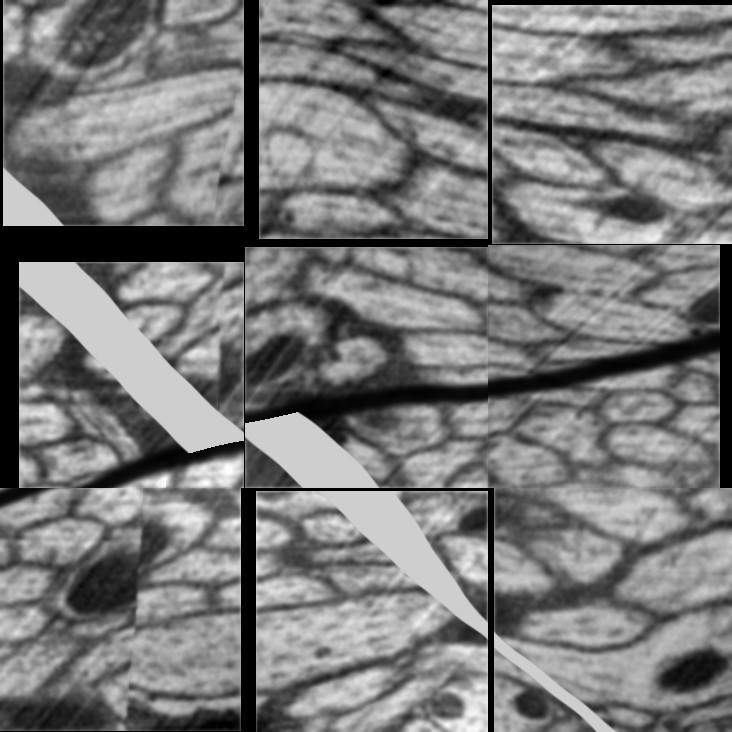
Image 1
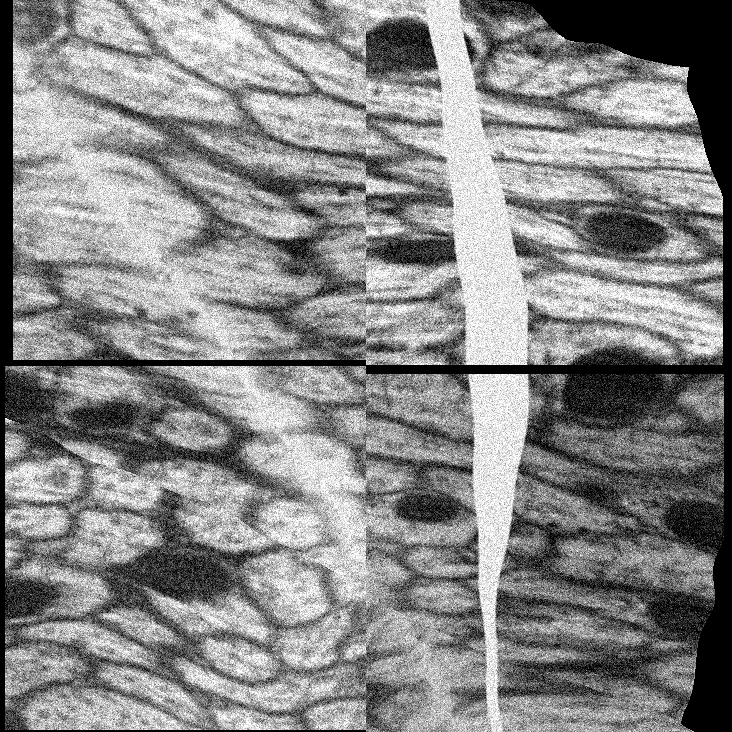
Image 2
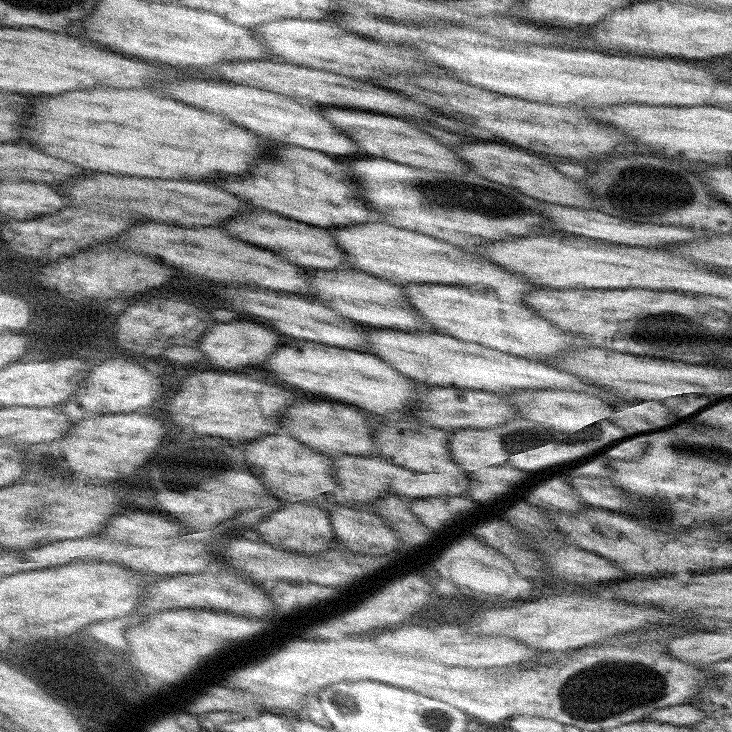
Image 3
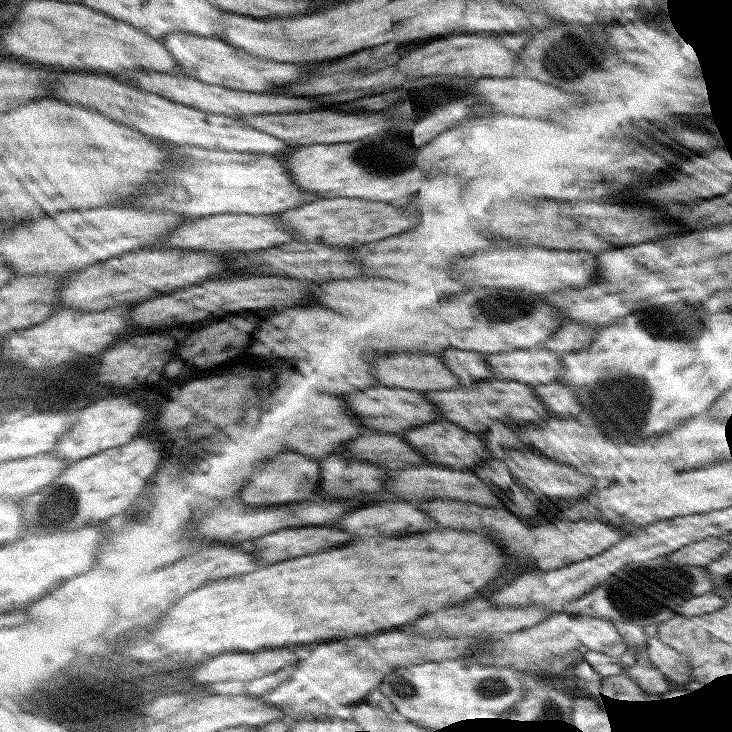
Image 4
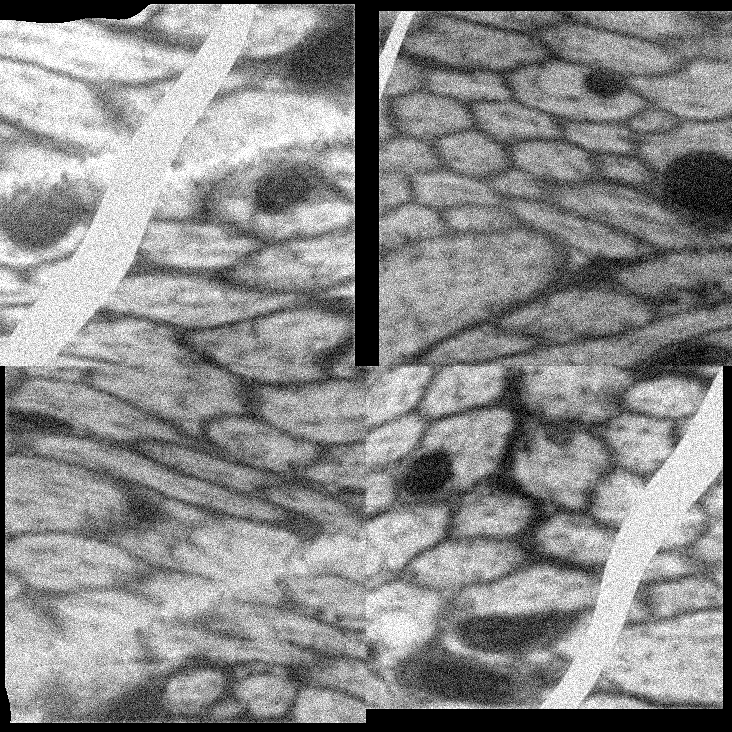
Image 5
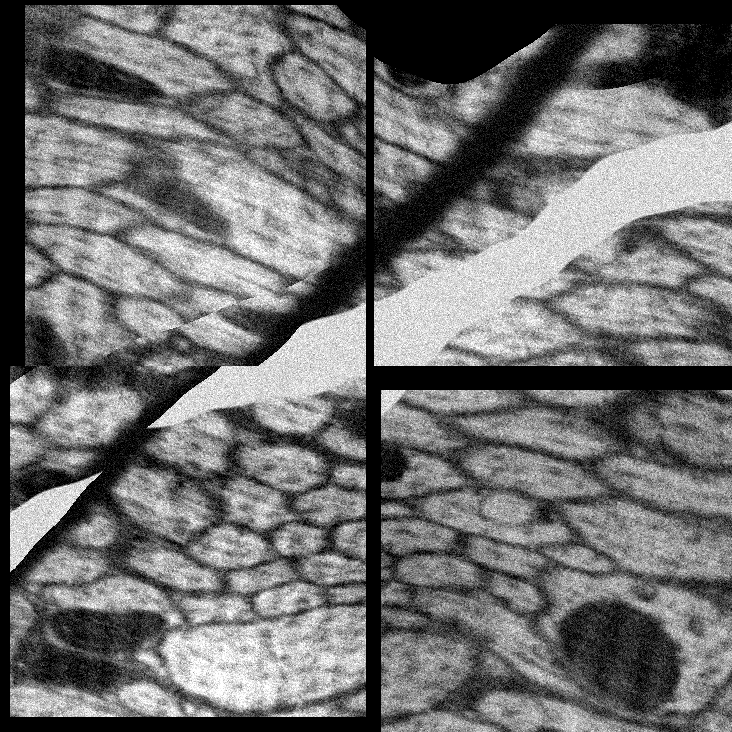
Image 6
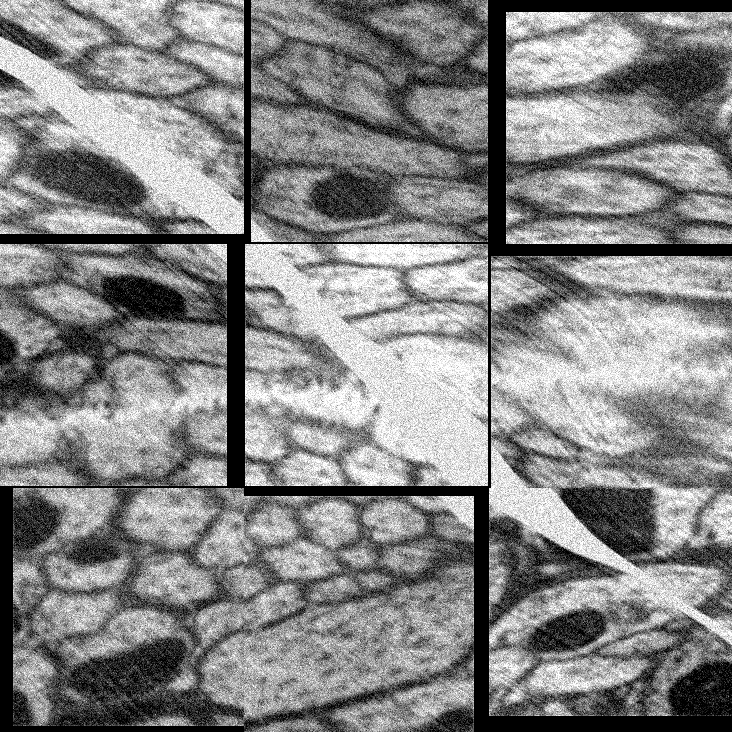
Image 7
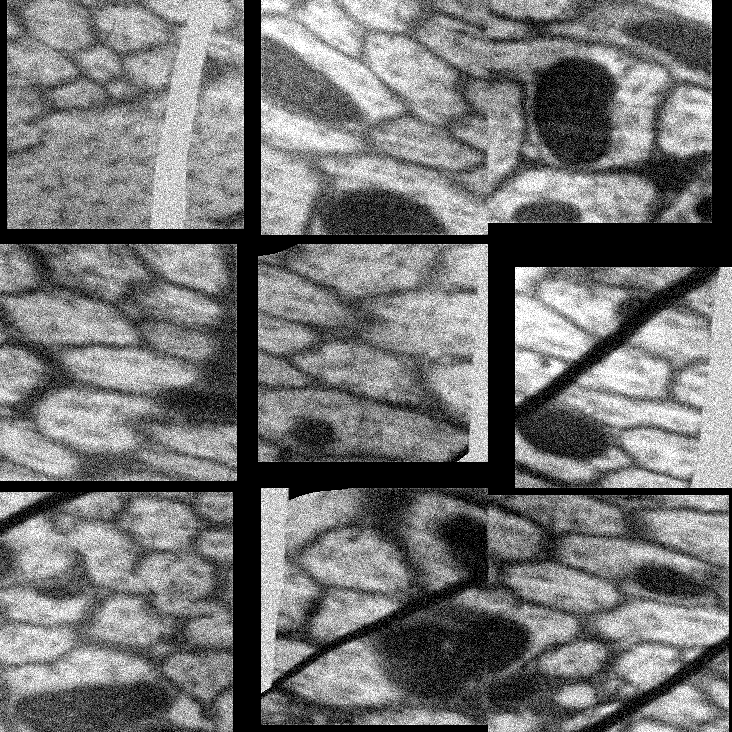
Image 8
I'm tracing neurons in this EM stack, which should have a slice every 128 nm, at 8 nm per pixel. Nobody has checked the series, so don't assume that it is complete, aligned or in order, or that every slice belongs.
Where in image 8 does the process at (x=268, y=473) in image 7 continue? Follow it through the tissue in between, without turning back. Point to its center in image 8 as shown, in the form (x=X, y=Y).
(x=164, y=524)

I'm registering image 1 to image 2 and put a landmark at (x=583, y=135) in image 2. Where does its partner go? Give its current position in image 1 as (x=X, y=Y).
(x=727, y=22)

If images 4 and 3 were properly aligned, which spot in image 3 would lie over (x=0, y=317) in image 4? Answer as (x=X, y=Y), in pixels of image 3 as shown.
(x=20, y=247)

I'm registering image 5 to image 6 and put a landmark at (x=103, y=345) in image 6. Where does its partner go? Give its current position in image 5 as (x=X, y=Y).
(x=149, y=674)

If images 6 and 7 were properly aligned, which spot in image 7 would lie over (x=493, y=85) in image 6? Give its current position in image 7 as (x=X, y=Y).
(x=451, y=8)

